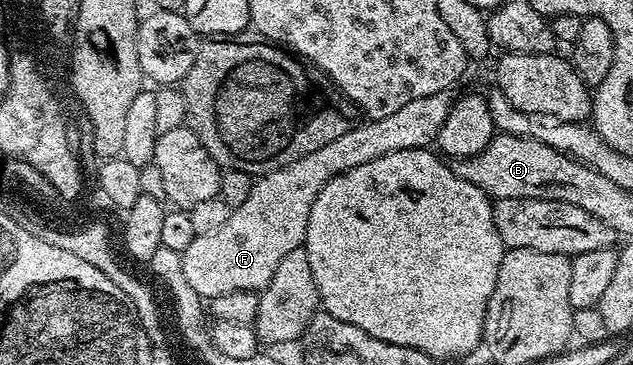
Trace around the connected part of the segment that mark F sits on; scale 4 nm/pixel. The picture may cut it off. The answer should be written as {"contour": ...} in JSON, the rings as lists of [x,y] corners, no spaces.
{"contour":[[[442,90],[433,92],[433,96],[421,96],[421,100],[409,100],[409,104],[405,104],[405,108],[397,108],[393,116],[363,120],[360,126],[352,125],[341,136],[337,136],[337,140],[325,144],[325,148],[317,148],[317,152],[309,152],[309,156],[290,162],[287,166],[268,169],[268,174],[251,186],[244,202],[232,209],[229,220],[225,220],[221,228],[211,230],[207,234],[196,235],[194,245],[198,250],[203,246],[199,250],[199,259],[195,262],[195,276],[193,274],[196,292],[203,300],[214,300],[233,292],[242,290],[259,292],[270,286],[271,277],[277,272],[285,256],[289,256],[289,252],[306,243],[309,212],[324,184],[330,178],[344,174],[349,168],[357,168],[361,164],[369,164],[369,160],[389,156],[389,152],[422,150],[430,147],[449,116],[453,105],[451,96],[453,96],[451,90]]]}

